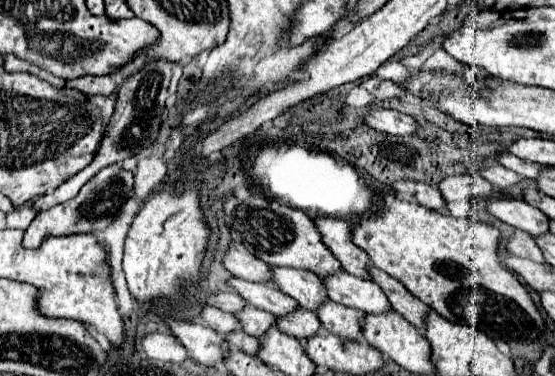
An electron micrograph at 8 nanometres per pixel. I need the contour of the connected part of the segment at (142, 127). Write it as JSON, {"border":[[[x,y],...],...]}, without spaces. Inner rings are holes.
{"border":[[[154,61],[154,63],[148,63],[140,73],[136,73],[134,77],[126,79],[118,91],[118,101],[116,101],[116,107],[114,107],[114,115],[110,119],[110,125],[106,127],[106,133],[104,133],[104,139],[100,143],[100,149],[96,153],[96,157],[92,159],[92,163],[88,167],[84,167],[82,171],[78,171],[74,177],[70,177],[70,181],[58,185],[54,189],[52,195],[42,195],[34,201],[34,209],[36,211],[42,211],[42,209],[50,209],[58,203],[64,203],[68,199],[72,199],[80,187],[92,179],[100,169],[112,165],[112,163],[120,163],[132,155],[138,155],[140,151],[148,149],[156,139],[158,139],[158,133],[160,133],[160,125],[162,125],[162,113],[166,109],[166,99],[168,95],[174,95],[176,93],[176,87],[178,87],[178,79],[182,75],[182,67],[176,65],[176,63],[168,63],[168,61]]]}

